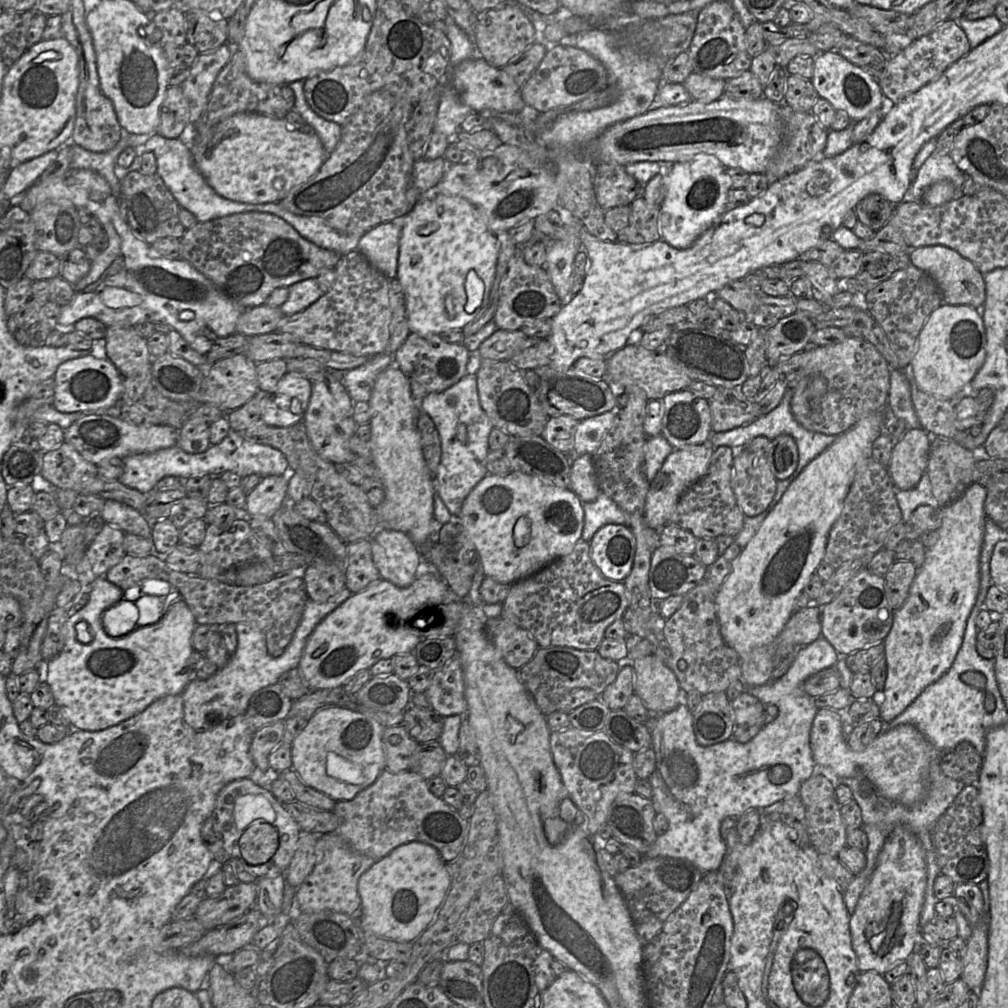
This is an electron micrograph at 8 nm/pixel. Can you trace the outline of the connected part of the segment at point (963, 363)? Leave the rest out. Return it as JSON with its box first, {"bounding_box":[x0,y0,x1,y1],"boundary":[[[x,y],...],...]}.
{"bounding_box":[911,304,986,401],"boundary":[[[941,304],[928,318],[917,340],[911,361],[918,387],[942,400],[954,401],[966,391],[986,357],[986,331],[980,309],[968,305]]]}

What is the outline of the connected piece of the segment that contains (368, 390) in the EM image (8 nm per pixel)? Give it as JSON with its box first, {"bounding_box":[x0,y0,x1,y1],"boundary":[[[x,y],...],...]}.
{"bounding_box":[342,352,394,402],"boundary":[[[387,352],[371,356],[368,361],[342,374],[342,382],[354,402],[370,400],[377,376],[394,365],[393,356]]]}

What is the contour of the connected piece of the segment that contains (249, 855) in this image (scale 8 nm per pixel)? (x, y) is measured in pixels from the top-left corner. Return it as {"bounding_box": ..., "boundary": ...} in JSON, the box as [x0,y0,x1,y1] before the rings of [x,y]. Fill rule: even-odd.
{"bounding_box":[239,822,278,865],"boundary":[[[266,822],[248,827],[239,841],[244,861],[253,865],[261,865],[269,861],[278,846],[278,831],[272,824]]]}

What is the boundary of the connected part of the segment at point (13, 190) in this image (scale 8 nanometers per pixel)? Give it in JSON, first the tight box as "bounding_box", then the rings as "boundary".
{"bounding_box":[3,150,58,199],"boundary":[[[51,150],[28,161],[15,164],[3,188],[8,199],[20,197],[30,186],[38,181],[45,169],[56,159],[58,150]]]}

